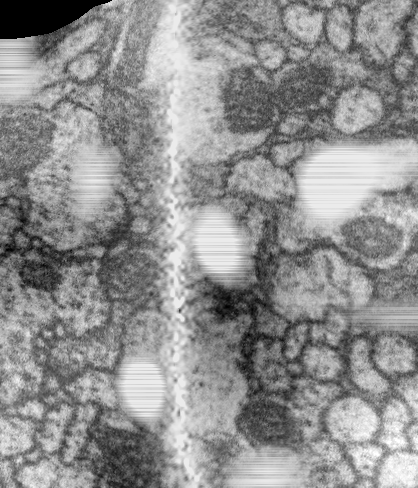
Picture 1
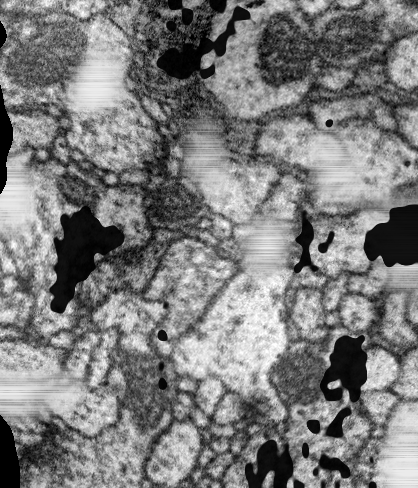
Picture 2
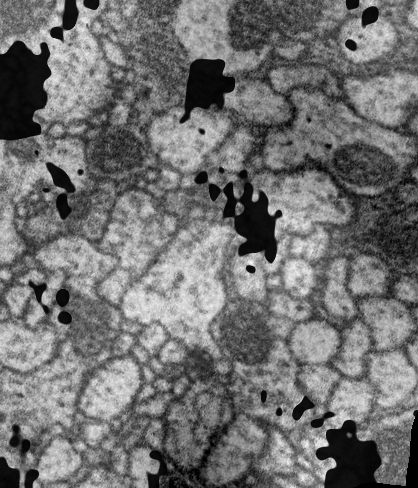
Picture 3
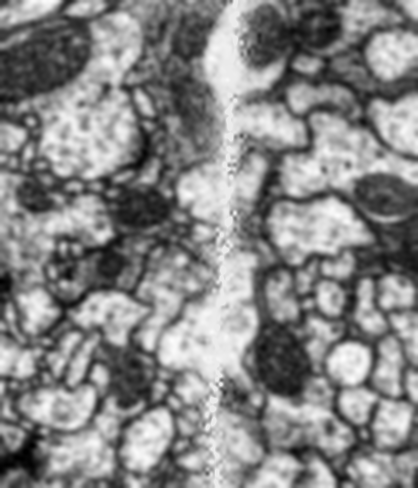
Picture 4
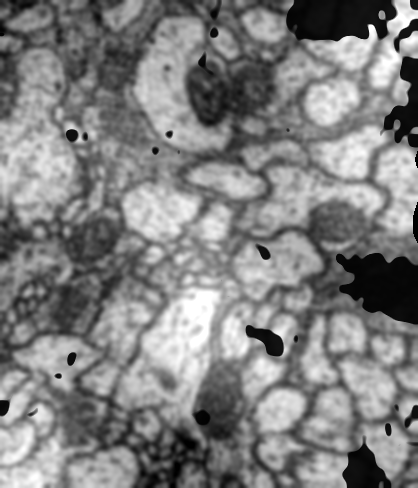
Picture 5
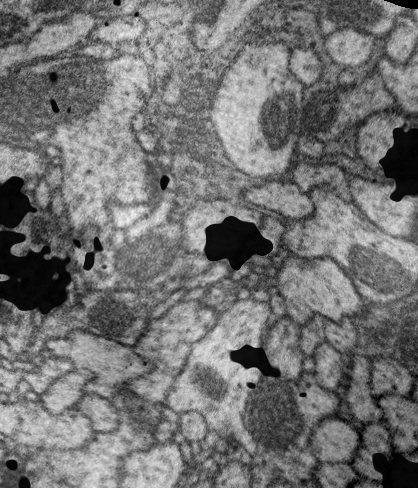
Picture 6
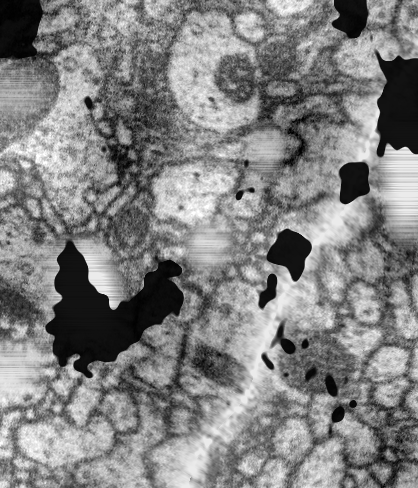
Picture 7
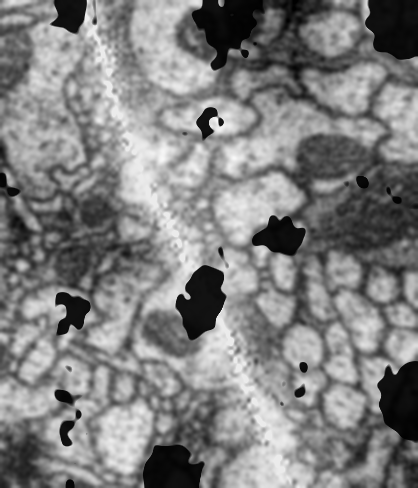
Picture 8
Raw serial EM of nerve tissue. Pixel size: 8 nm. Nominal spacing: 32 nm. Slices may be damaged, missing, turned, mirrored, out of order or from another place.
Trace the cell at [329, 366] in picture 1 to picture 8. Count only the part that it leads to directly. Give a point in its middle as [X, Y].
[285, 274]

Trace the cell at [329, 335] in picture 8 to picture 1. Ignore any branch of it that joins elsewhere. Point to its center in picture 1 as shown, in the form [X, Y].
[395, 415]

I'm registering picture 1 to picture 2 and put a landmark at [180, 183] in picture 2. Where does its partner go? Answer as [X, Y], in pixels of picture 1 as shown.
[137, 253]

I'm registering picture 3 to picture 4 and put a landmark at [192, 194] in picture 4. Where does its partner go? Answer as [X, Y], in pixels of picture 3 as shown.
[162, 137]

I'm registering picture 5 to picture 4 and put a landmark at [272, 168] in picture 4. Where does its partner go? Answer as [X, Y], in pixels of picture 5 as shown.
[241, 216]

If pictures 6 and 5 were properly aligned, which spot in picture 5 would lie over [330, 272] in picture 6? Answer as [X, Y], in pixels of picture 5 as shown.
[288, 241]

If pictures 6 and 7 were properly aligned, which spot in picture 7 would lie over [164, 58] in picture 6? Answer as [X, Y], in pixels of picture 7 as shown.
[112, 39]

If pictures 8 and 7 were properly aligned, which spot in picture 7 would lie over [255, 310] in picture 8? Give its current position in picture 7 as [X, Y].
[334, 345]

